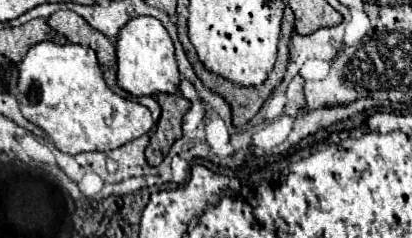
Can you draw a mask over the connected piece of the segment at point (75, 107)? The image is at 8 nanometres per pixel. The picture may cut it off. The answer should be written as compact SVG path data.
M36 43L20 63L18 105L22 115L44 129L52 143L70 155L84 151L112 151L148 133L154 125L148 109L112 93L104 79L96 53L84 45Z

